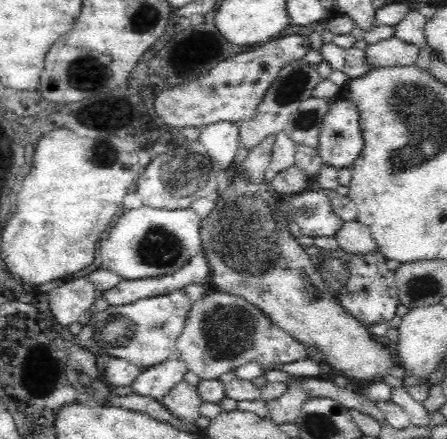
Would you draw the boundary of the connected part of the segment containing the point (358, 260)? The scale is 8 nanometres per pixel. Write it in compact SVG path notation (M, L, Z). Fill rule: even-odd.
M340 248L328 253L329 256L349 262L349 282L345 290L334 294L339 304L364 326L389 322L396 315L400 302L394 285L394 271L385 265L383 253L377 250L366 255L351 255Z

